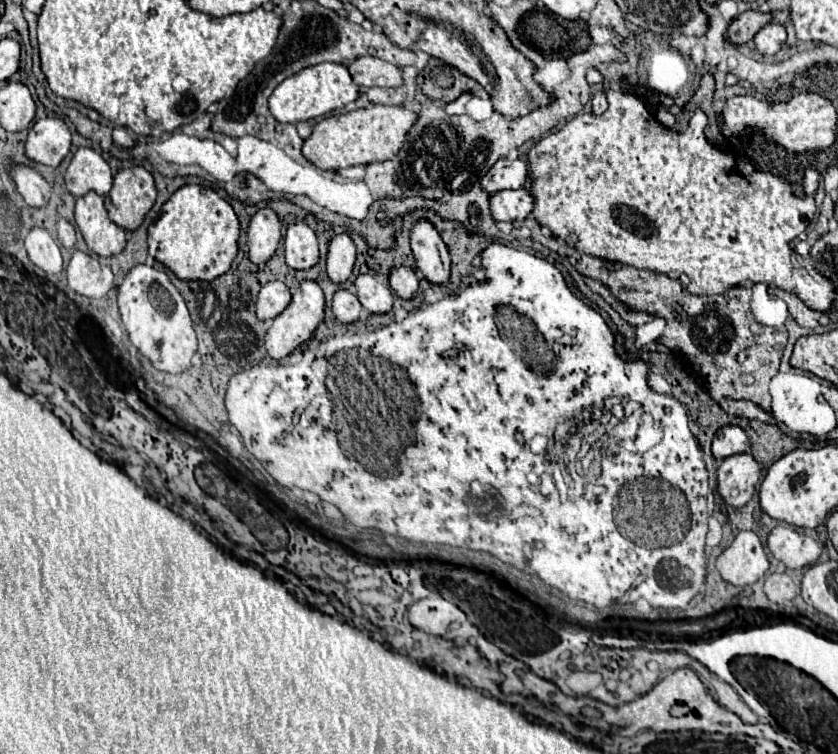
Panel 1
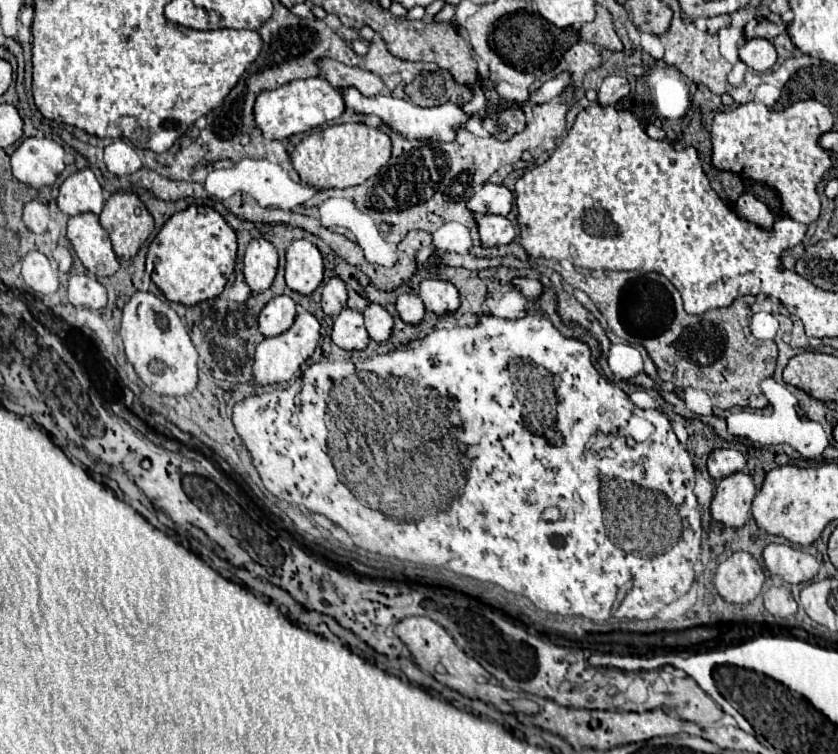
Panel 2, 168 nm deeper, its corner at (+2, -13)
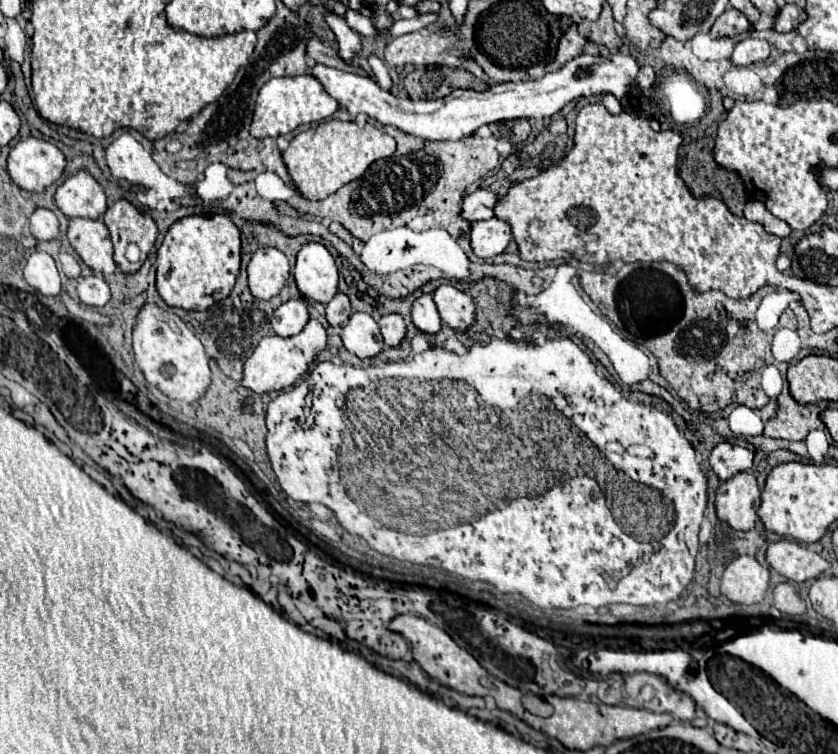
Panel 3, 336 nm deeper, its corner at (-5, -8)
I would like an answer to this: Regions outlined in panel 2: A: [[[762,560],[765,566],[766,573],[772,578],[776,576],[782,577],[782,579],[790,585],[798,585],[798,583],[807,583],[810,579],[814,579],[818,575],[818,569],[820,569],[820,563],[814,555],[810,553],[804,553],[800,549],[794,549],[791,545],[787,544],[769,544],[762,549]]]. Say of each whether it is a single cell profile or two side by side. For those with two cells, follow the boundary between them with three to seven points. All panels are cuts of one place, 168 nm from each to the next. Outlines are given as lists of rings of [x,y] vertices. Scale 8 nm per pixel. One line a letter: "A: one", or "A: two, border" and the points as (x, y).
A: one

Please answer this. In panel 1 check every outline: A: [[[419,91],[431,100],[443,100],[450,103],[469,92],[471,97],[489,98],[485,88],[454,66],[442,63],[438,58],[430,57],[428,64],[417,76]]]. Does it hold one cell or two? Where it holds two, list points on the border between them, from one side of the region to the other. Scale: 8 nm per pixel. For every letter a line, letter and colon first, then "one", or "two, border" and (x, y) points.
A: one

